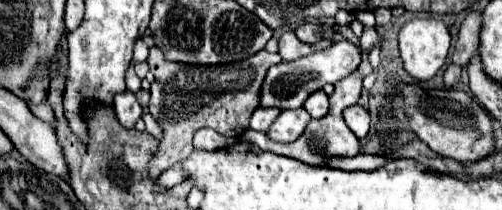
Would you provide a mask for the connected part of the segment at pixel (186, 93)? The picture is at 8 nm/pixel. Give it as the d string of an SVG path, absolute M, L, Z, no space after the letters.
M154 46L150 48L148 64L154 74L152 96L150 96L150 114L164 128L164 138L160 142L158 154L150 162L150 176L156 178L176 162L184 160L192 152L192 136L196 130L210 126L222 136L238 138L248 128L252 112L260 106L258 90L262 88L266 70L274 64L282 62L280 54L270 54L260 50L258 54L230 64L218 66L190 66L168 62L164 54Z

